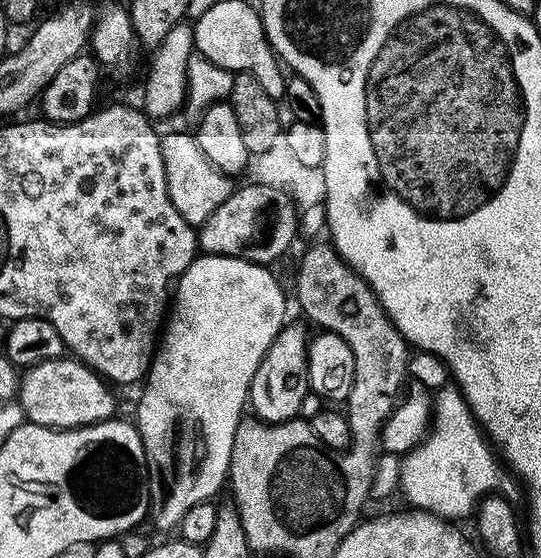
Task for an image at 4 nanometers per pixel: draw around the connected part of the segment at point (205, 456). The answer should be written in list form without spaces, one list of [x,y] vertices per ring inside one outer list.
[[[197,254],[196,260],[182,272],[174,287],[174,298],[170,303],[170,314],[166,319],[166,326],[162,331],[156,353],[152,357],[152,366],[148,368],[146,378],[143,380],[144,392],[136,403],[136,416],[134,422],[138,433],[142,437],[142,445],[148,462],[148,498],[150,500],[150,523],[153,523],[160,531],[175,532],[179,528],[182,517],[194,505],[209,502],[220,491],[220,486],[225,486],[228,478],[228,466],[230,465],[230,453],[234,445],[234,433],[238,429],[242,416],[248,403],[248,390],[256,376],[257,369],[264,359],[265,353],[270,349],[274,337],[285,326],[284,319],[284,291],[280,283],[271,275],[267,266],[253,263],[241,256]]]

